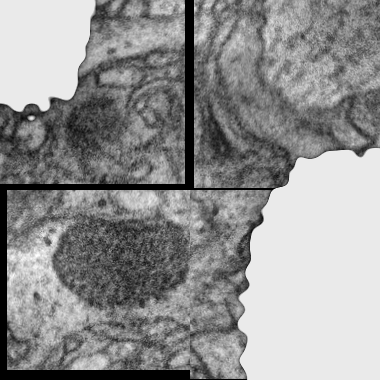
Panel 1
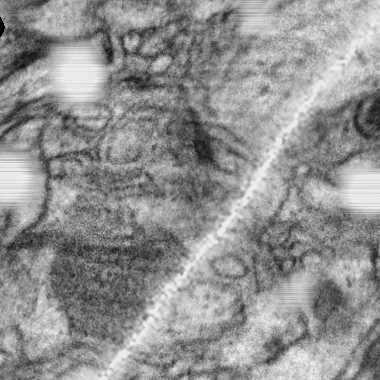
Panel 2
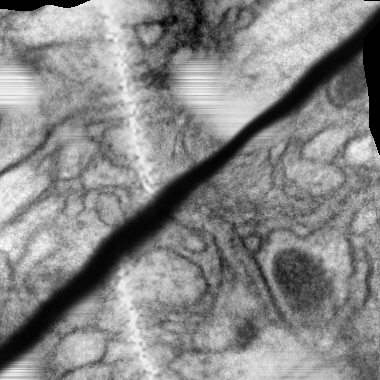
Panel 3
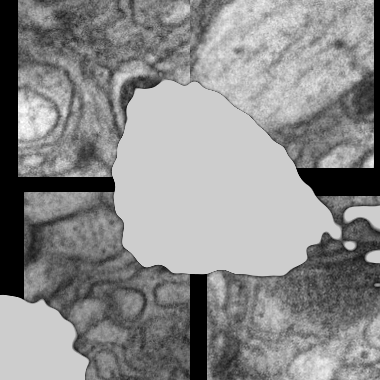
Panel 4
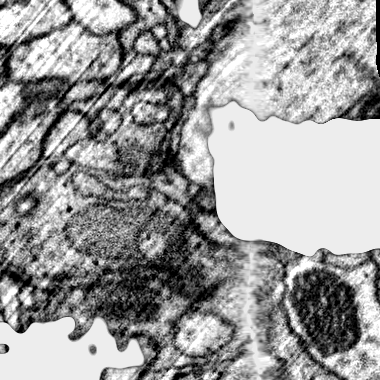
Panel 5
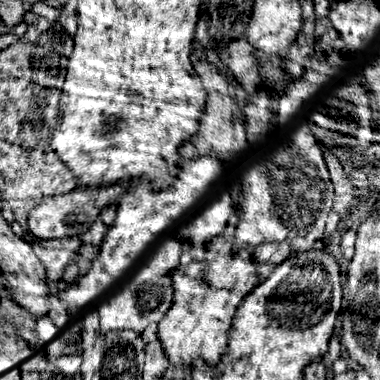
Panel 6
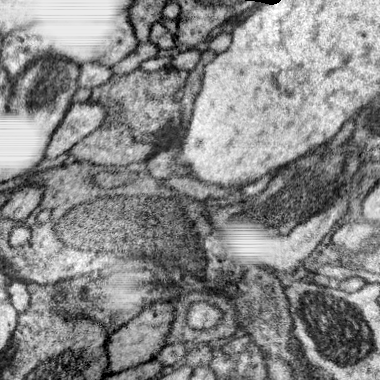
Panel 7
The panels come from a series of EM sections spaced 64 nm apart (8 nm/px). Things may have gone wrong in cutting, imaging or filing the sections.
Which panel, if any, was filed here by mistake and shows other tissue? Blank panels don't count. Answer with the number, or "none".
6

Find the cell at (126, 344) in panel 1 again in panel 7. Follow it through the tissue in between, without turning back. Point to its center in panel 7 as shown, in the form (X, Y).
(170, 356)

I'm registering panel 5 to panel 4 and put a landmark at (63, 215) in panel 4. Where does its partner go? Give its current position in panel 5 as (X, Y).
(40, 35)

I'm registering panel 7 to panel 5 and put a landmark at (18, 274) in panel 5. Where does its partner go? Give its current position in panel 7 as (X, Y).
(8, 270)

